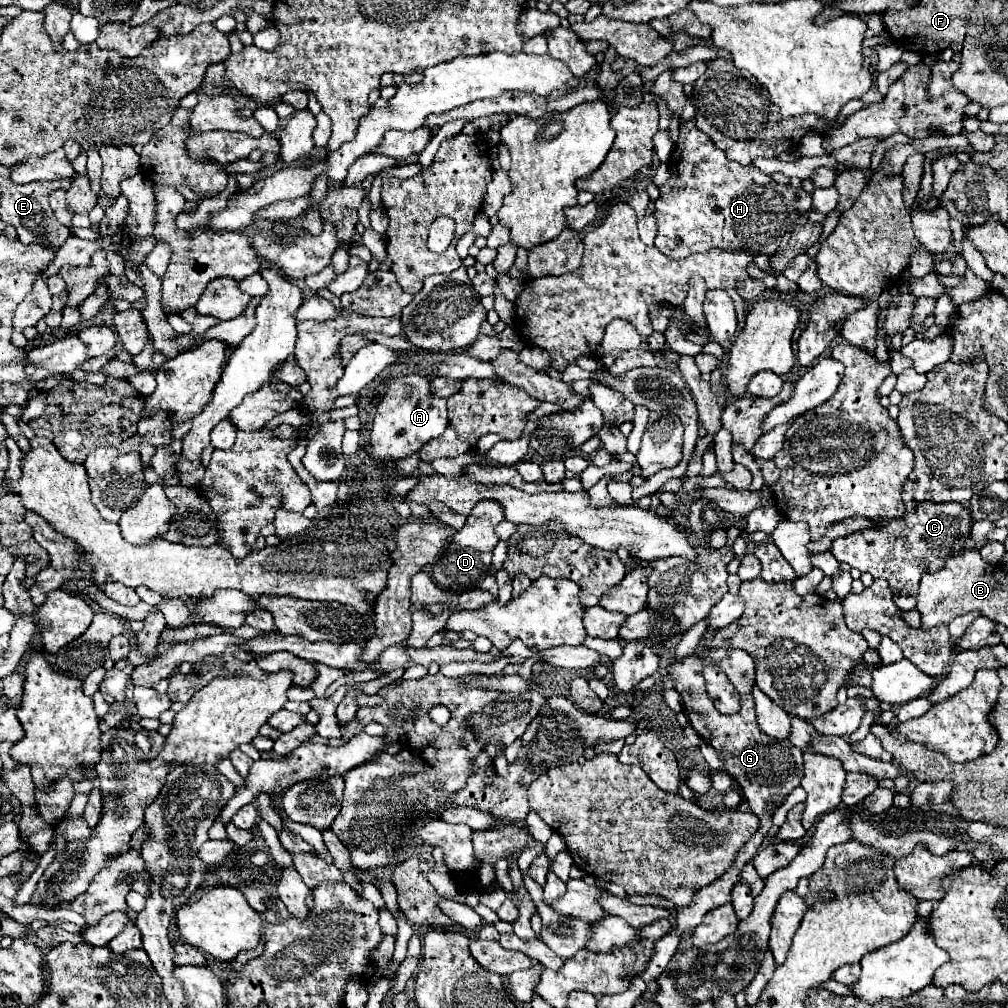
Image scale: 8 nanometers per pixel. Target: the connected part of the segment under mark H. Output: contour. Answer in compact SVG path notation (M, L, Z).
M695 123L681 125L679 141L669 159L671 177L663 185L659 203L655 201L655 217L657 217L657 237L655 247L667 257L685 259L693 253L703 253L709 249L731 249L745 251L751 255L763 253L773 255L787 233L791 223L797 223L811 209L811 195L803 189L793 189L791 185L775 183L769 175L761 173L753 165L741 167L739 163L731 163L719 149L713 147L711 139L701 133Z

